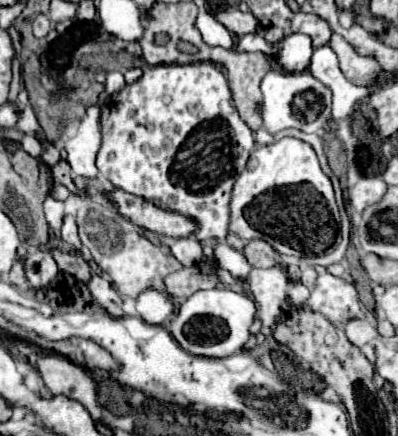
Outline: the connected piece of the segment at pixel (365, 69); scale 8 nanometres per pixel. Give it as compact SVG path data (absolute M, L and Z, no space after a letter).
M336 33L332 34L329 46L336 53L344 76L358 86L368 86L382 72L380 64L372 56L356 54L356 50Z

